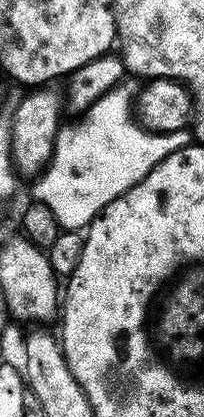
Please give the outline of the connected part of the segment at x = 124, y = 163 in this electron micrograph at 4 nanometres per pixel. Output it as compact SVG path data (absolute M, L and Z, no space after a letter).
M109 90L93 101L82 123L59 128L52 157L32 187L31 198L46 204L65 230L76 231L87 226L108 204L127 193L174 151L163 136L142 129L126 135L124 112L131 110L132 99L120 90Z

